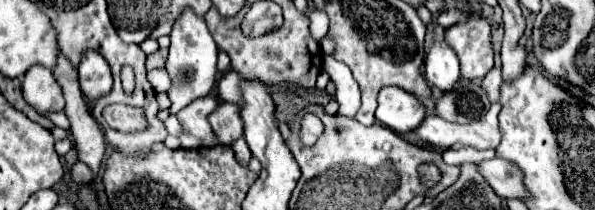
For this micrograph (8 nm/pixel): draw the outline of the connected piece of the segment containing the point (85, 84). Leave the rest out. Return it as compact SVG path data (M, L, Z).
M94 51L84 53L82 63L78 67L78 75L80 75L80 89L90 101L110 93L112 73L110 73L110 65L100 53Z

